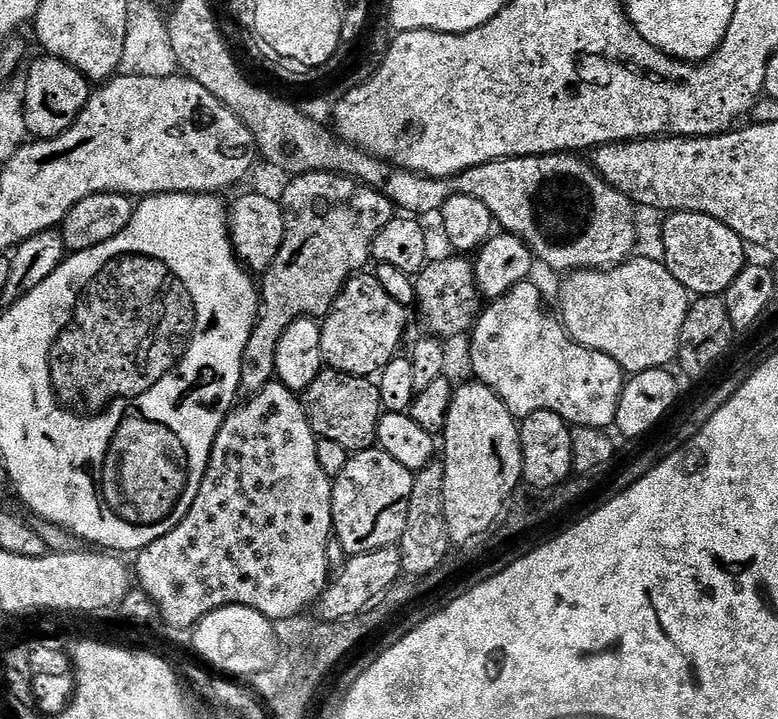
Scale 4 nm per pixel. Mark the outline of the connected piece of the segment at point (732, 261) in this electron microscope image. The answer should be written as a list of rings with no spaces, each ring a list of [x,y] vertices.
[[[672,212],[664,218],[664,263],[683,288],[694,296],[723,295],[746,266],[744,241],[716,218],[697,212]]]

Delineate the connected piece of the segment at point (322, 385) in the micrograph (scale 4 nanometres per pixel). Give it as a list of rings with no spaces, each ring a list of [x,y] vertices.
[[[321,369],[318,378],[302,394],[302,403],[308,424],[319,439],[324,438],[332,440],[332,442],[338,442],[342,448],[352,454],[367,450],[377,443],[377,426],[382,415],[382,407],[378,384],[373,379],[346,375],[335,369]]]

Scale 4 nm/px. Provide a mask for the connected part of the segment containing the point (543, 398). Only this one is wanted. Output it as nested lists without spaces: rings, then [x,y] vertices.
[[[531,282],[516,284],[504,296],[493,299],[481,311],[471,333],[472,372],[477,381],[486,385],[508,407],[509,414],[523,418],[550,409],[569,425],[581,428],[608,430],[615,425],[620,395],[626,383],[623,368],[601,352],[590,350],[577,344],[569,336],[559,319],[548,317],[544,304],[540,301],[540,292]]]

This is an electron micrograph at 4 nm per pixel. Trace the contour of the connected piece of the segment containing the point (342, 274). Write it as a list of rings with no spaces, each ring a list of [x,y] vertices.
[[[307,172],[301,176],[291,177],[287,182],[289,184],[284,188],[284,197],[279,197],[278,200],[280,207],[284,209],[284,237],[277,254],[280,260],[277,260],[276,257],[272,260],[276,264],[276,280],[280,280],[280,284],[296,284],[296,300],[300,300],[300,304],[304,304],[304,308],[308,308],[308,318],[323,318],[331,310],[332,303],[340,295],[345,282],[350,277],[357,275],[363,269],[360,267],[364,263],[369,263],[374,238],[394,218],[394,209],[392,203],[385,196],[378,194],[378,190],[360,183],[359,180],[353,180],[350,176],[338,176],[335,172]]]

